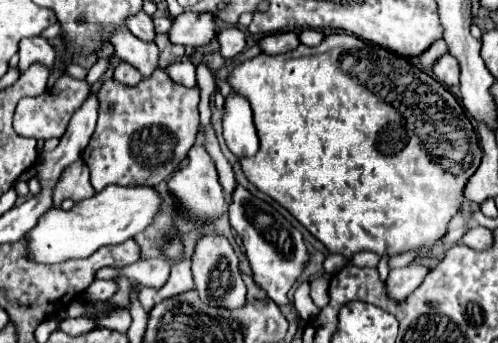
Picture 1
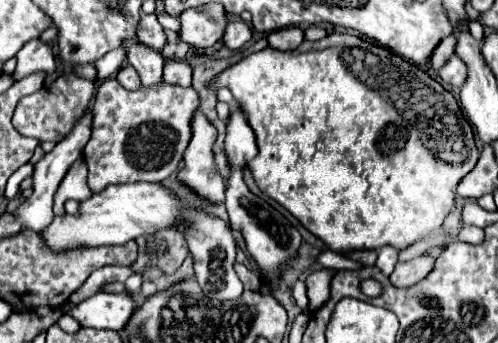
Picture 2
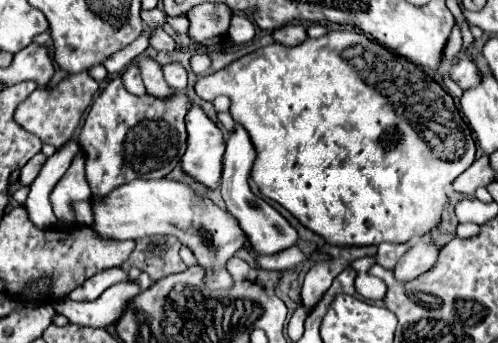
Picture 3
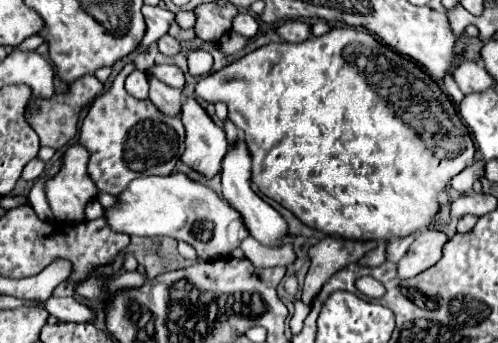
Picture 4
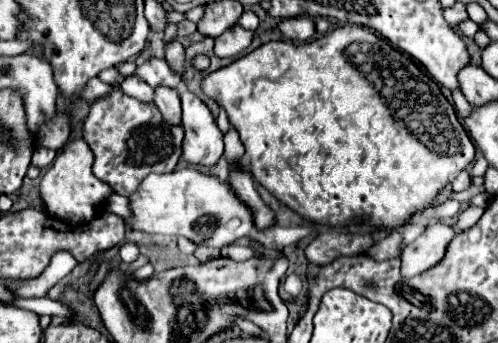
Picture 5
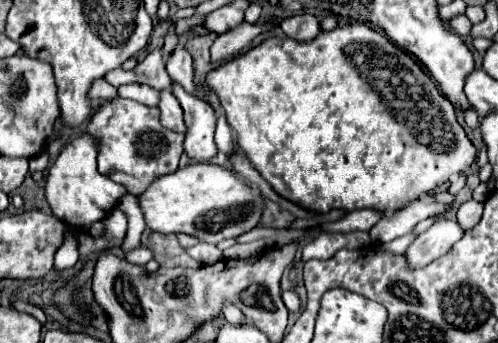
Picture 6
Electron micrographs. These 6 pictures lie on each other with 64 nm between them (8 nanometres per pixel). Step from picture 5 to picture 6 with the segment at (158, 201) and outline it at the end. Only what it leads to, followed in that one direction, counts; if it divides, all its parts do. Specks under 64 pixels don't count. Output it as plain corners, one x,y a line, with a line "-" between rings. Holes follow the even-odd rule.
198,162
154,180
140,196
140,206
150,230
162,234
184,232
198,236
204,242
218,244
224,238
236,238
242,232
256,228
264,212
264,198
232,170
210,162

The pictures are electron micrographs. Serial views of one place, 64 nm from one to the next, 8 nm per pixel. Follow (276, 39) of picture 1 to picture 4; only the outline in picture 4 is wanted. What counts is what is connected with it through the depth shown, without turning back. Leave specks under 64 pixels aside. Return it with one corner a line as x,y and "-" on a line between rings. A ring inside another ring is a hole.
286,20
278,26
278,34
286,40
286,42
304,42
312,36
310,24
308,22
300,22
300,20

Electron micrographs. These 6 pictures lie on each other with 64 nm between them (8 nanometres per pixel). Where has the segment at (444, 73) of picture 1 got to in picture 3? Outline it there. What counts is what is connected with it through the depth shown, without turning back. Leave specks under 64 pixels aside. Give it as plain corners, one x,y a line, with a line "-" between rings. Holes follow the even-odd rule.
466,56
462,58
456,66
452,66
450,70
450,78
462,88
462,90
470,90
474,86
478,86
482,82
482,74
476,68
476,64

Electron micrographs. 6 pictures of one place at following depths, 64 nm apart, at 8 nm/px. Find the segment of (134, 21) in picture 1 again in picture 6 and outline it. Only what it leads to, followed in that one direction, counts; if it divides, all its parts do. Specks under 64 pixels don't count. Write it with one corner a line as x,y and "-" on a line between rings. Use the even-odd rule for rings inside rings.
178,46
172,56
168,58
166,62
166,70
168,70
168,76
182,84
182,88
190,94
196,96
196,84
194,84
194,68
192,68
192,56
182,48

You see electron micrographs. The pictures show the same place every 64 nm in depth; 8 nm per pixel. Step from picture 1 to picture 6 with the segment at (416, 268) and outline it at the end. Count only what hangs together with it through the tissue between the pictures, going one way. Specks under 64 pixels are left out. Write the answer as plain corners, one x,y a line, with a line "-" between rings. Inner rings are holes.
440,220
422,232
406,250
408,266
422,268
432,260
444,256
458,240
464,236
464,230
456,220

